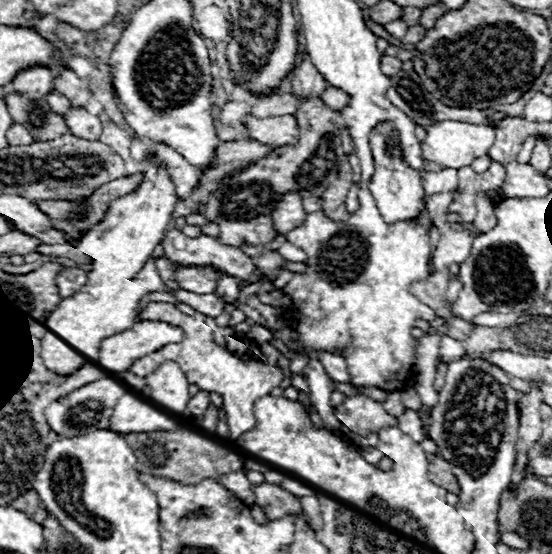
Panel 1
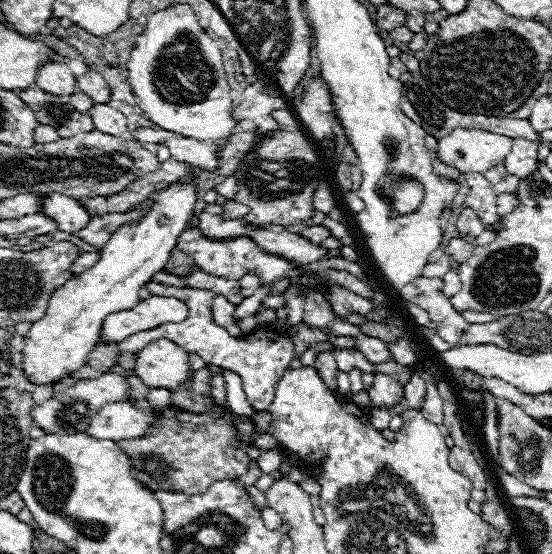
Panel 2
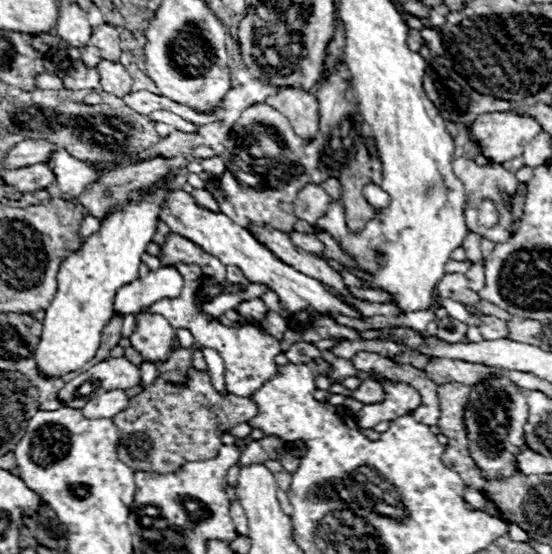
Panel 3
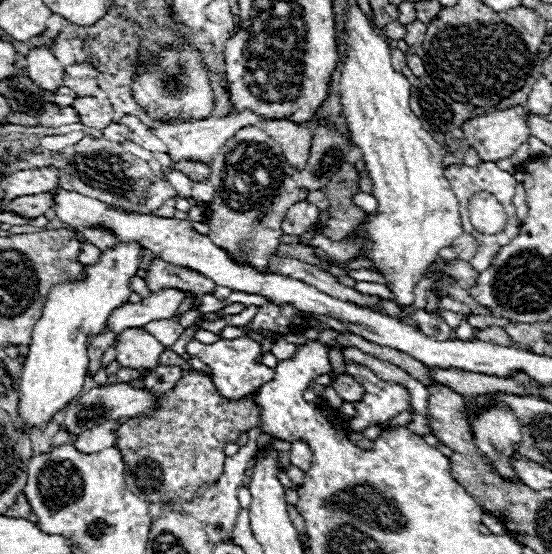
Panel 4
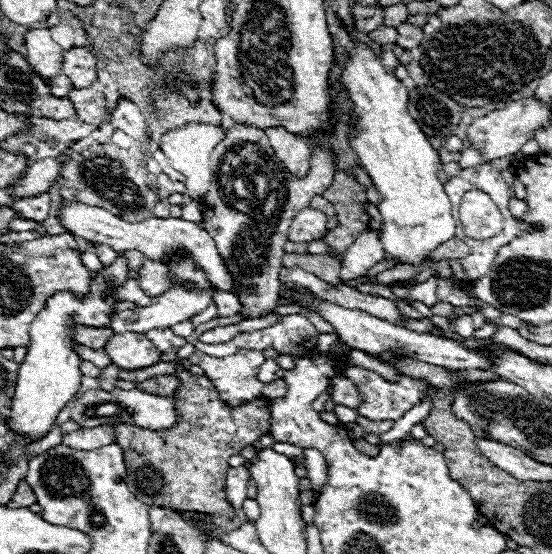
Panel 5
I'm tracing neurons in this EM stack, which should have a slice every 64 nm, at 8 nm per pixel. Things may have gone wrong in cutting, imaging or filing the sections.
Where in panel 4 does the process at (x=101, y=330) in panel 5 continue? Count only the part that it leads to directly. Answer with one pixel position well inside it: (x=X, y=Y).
(x=99, y=344)

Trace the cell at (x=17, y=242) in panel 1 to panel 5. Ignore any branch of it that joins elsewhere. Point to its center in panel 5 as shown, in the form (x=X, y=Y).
(x=38, y=210)

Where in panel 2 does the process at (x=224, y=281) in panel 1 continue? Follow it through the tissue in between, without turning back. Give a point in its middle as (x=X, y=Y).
(x=250, y=284)

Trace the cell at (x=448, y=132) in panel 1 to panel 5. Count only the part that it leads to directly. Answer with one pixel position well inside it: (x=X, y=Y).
(x=501, y=134)

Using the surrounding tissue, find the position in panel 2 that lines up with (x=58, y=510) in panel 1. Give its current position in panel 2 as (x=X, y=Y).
(x=41, y=512)

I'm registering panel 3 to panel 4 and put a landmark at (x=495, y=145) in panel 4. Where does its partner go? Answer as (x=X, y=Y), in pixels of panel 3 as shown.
(x=508, y=143)

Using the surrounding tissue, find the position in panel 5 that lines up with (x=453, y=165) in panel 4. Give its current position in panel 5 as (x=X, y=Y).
(x=450, y=168)

